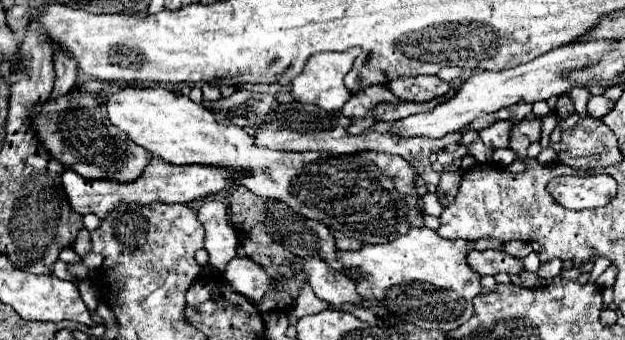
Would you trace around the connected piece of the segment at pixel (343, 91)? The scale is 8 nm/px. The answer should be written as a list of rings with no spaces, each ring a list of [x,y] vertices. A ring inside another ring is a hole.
[[[347,49],[343,53],[319,53],[319,55],[311,55],[311,59],[307,59],[307,67],[303,67],[303,71],[291,81],[293,85],[293,97],[299,103],[315,103],[319,107],[323,107],[325,111],[337,111],[343,107],[343,103],[347,103],[347,99],[351,97],[351,91],[345,87],[343,77],[351,71],[355,55],[359,55],[359,49]]]

